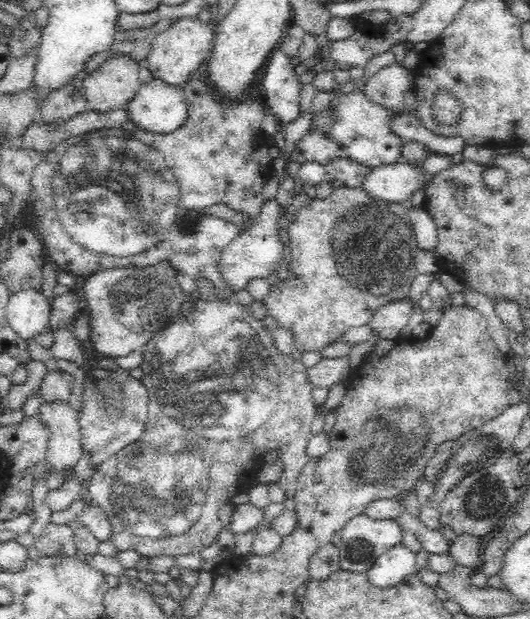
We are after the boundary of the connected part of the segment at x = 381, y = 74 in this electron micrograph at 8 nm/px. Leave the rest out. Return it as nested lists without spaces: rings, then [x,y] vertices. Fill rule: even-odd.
[[[393,62],[366,80],[365,92],[376,104],[401,112],[405,104],[403,95],[412,91],[413,86],[414,73]]]

